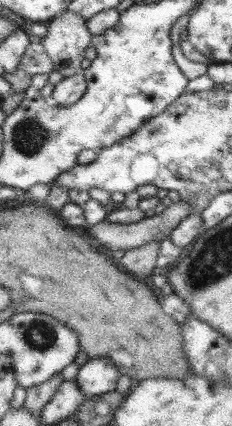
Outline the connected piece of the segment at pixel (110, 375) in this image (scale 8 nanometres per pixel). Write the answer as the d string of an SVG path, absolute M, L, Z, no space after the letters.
M89 358L79 367L76 384L85 399L114 391L120 372L110 358Z

